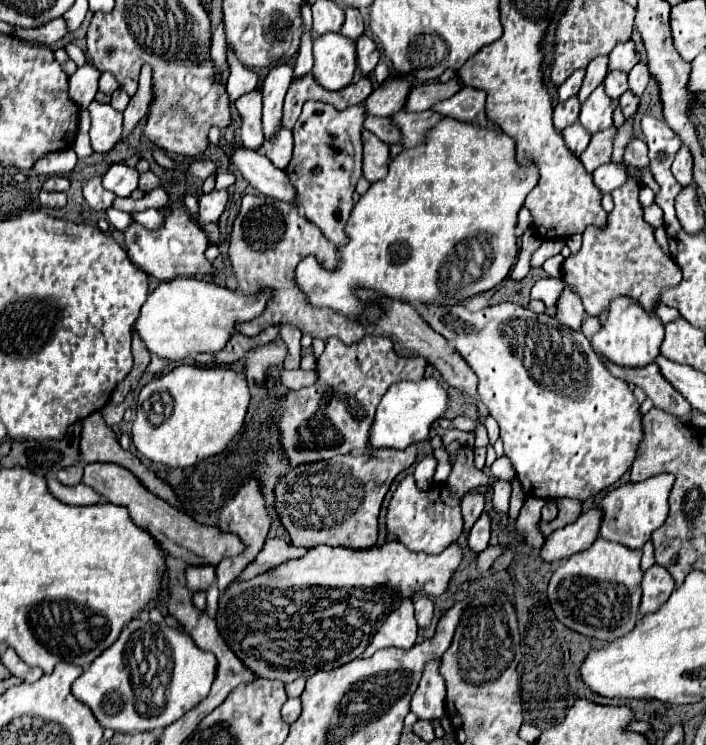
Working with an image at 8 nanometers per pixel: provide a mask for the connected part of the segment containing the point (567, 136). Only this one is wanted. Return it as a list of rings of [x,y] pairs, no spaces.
[[[574,123],[574,125],[570,125],[568,129],[564,129],[562,135],[564,135],[564,141],[566,141],[568,149],[570,149],[576,157],[580,157],[582,151],[584,151],[584,149],[588,147],[588,143],[590,143],[590,133],[588,133],[586,129],[582,129],[580,123]]]

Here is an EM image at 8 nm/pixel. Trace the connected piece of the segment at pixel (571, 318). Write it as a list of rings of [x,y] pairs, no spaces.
[[[564,285],[558,303],[556,303],[556,319],[558,323],[570,327],[570,329],[580,329],[582,325],[582,317],[584,317],[584,307],[580,297],[574,293],[574,289],[570,289],[568,285]]]

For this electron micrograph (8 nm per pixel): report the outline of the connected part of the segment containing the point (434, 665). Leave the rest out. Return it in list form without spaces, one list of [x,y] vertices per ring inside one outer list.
[[[440,659],[430,661],[422,671],[420,685],[412,697],[412,711],[418,719],[440,721],[444,717],[444,701],[446,701],[446,687],[440,675]]]

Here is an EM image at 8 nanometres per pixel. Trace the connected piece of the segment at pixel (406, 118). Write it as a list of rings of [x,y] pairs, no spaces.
[[[398,111],[396,115],[392,115],[394,125],[398,125],[398,131],[402,133],[400,145],[404,145],[404,147],[414,147],[414,145],[422,143],[426,131],[430,127],[434,127],[440,119],[442,119],[442,115],[438,115],[434,111],[420,111],[420,113]]]

